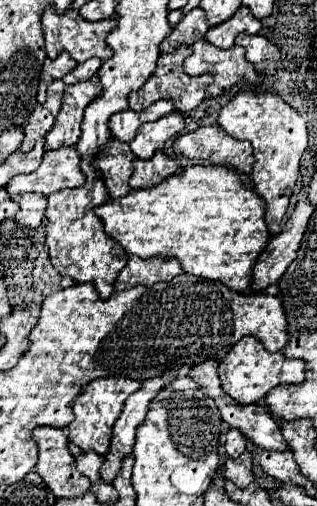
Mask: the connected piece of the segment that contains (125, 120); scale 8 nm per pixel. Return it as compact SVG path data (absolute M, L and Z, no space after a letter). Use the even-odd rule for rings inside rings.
M126 109L126 111L120 111L120 113L114 113L108 121L108 127L112 131L112 135L120 141L132 141L136 131L140 129L140 119L138 119L138 113L132 111L132 109Z

